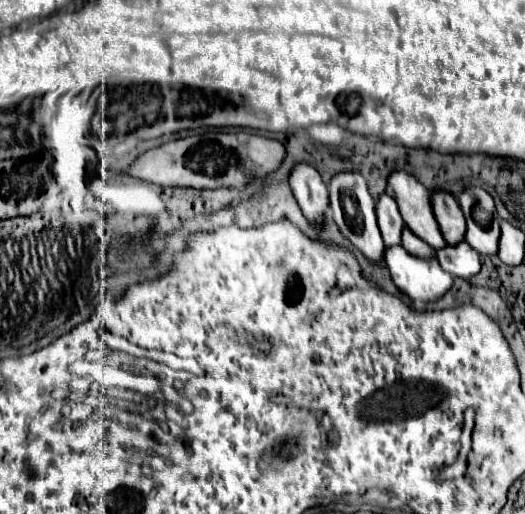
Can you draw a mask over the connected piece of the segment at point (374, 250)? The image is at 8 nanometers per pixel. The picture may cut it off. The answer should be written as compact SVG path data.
M341 171L335 173L333 179L327 183L329 189L329 205L333 209L333 219L339 225L341 233L371 261L379 261L385 253L385 245L381 239L381 233L377 231L377 217L373 207L373 197L367 191L367 183L361 173L355 171Z

